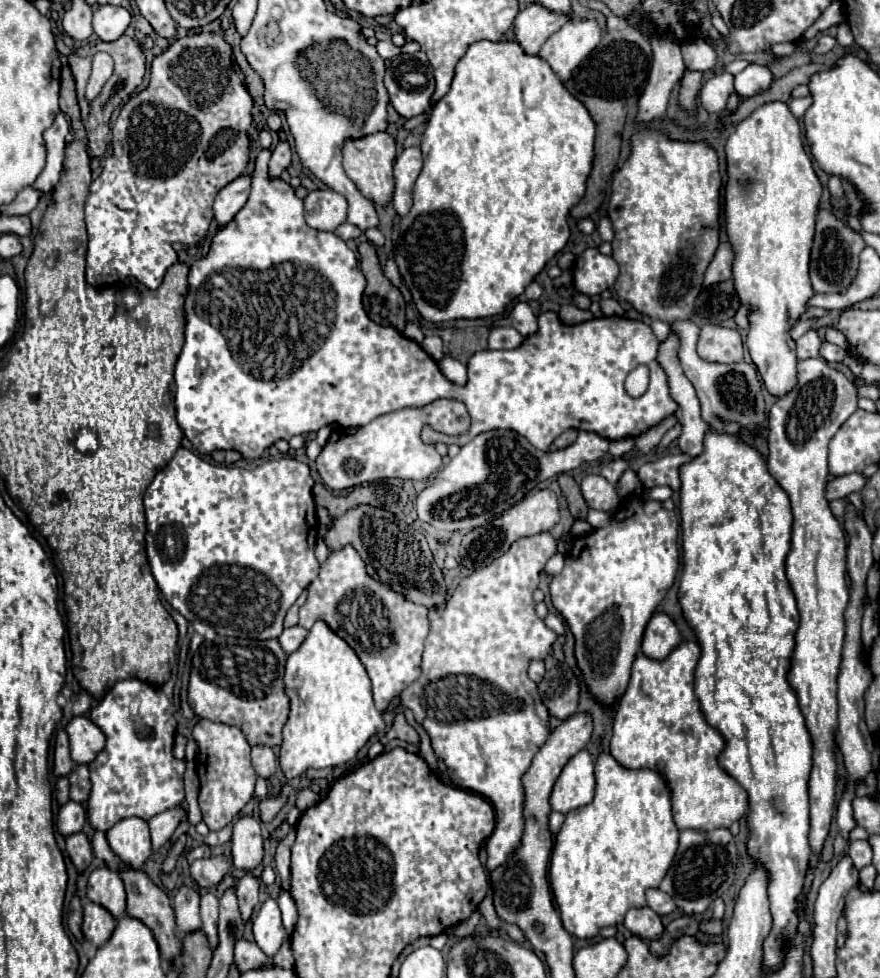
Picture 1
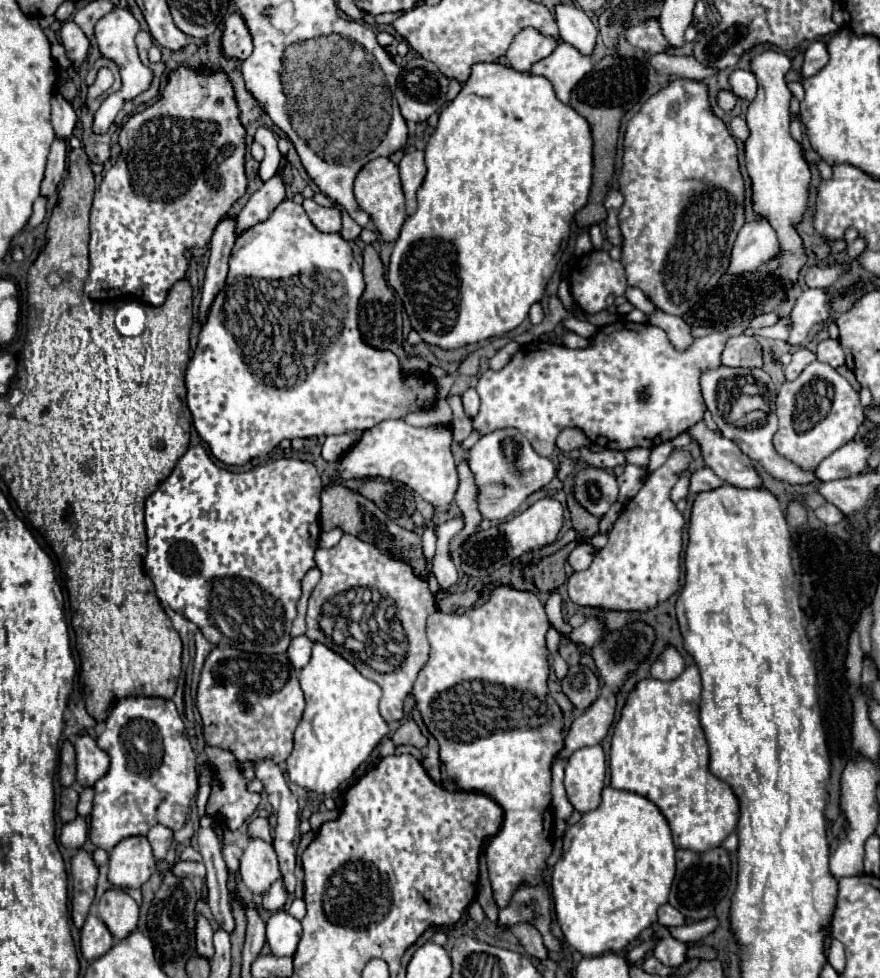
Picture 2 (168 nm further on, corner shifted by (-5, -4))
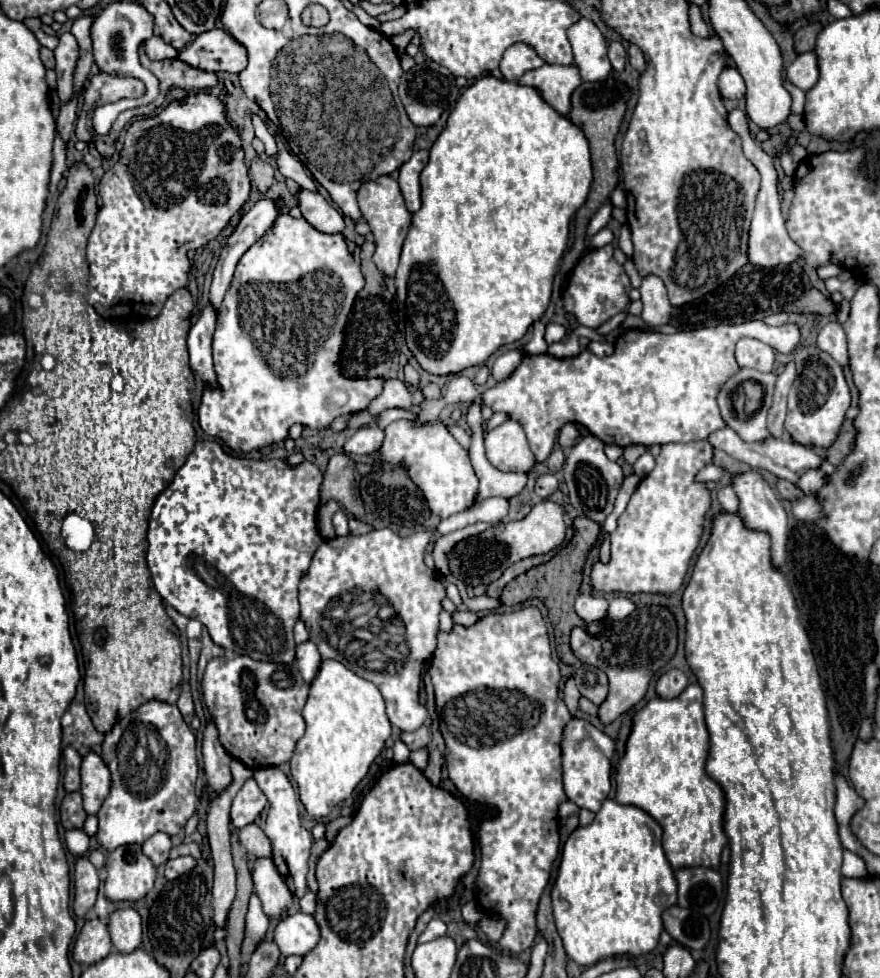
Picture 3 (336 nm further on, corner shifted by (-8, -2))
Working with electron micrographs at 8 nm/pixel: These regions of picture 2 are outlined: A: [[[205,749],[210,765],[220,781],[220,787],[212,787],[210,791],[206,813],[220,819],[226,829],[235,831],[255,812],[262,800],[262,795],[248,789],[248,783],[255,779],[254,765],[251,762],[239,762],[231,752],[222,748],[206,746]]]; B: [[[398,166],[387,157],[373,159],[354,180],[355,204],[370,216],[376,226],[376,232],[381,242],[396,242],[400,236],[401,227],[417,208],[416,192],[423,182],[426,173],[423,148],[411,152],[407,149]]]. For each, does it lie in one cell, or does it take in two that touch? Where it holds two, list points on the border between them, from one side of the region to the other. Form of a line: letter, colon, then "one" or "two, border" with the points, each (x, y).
A: one
B: two, border (398, 166), (405, 200), (405, 211), (408, 214)

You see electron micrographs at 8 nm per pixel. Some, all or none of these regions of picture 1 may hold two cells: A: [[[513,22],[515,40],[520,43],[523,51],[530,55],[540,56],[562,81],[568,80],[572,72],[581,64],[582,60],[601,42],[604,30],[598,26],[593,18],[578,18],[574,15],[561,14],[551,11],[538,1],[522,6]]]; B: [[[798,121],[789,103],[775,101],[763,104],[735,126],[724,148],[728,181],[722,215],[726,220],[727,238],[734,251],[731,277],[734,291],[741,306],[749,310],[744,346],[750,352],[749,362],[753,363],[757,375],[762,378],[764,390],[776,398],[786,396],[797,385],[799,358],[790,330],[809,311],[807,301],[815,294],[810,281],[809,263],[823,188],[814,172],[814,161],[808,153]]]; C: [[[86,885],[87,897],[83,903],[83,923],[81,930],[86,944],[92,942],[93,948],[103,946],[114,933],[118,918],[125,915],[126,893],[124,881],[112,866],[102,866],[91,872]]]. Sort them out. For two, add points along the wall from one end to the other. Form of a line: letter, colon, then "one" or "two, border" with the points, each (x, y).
A: two, border (572, 16), (543, 42), (537, 55)
B: one
C: two, border (86, 898), (103, 905), (117, 918)

